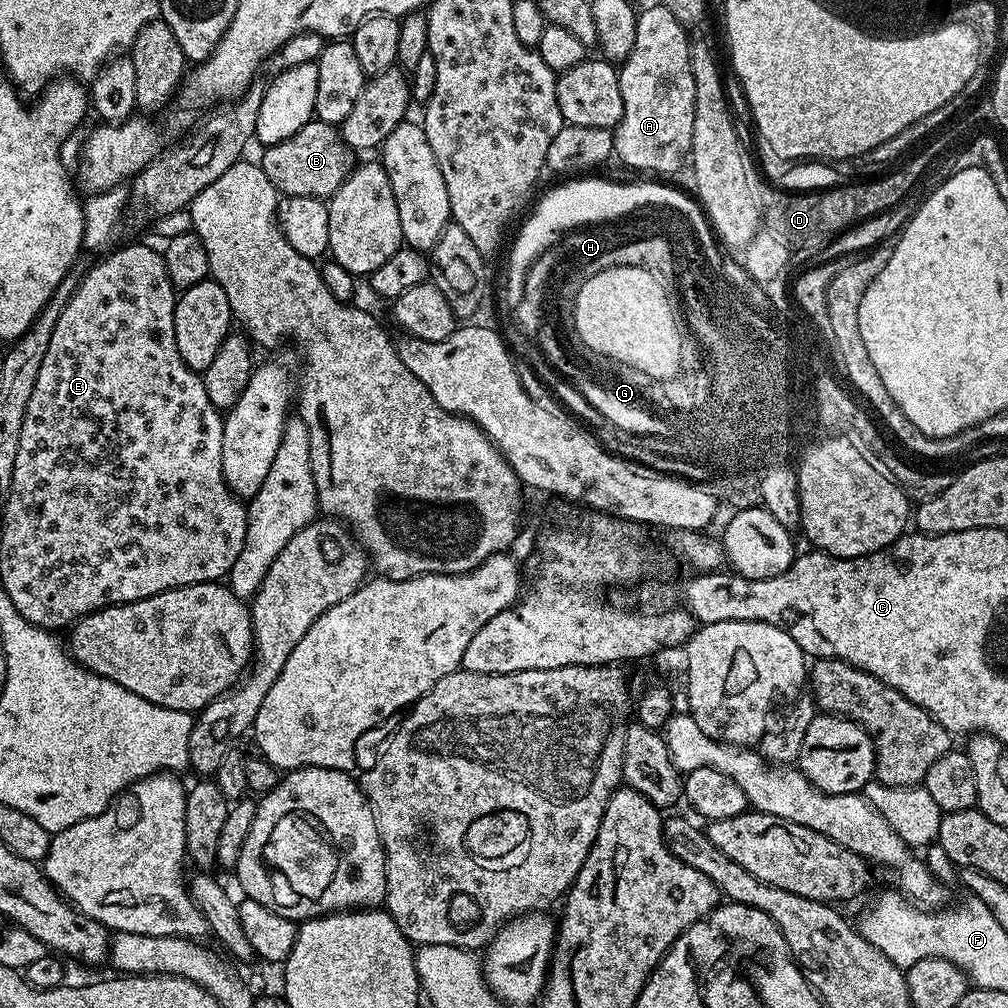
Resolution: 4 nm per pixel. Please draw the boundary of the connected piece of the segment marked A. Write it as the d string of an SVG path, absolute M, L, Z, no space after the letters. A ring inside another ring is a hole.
M658 2L653 3L653 8L648 8L645 12L641 11L636 17L636 37L634 38L634 50L619 65L620 89L622 90L622 118L614 129L614 152L624 164L629 164L632 168L641 168L644 172L661 172L668 176L671 172L676 172L680 167L685 167L692 151L692 135L694 134L694 74L690 70L690 36L687 36L685 25L680 24Z

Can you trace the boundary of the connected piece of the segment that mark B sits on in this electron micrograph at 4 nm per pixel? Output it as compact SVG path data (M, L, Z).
M313 119L298 134L286 138L277 144L265 147L260 168L270 178L277 193L290 196L331 197L340 183L348 176L349 149L341 141L341 133L333 125Z

